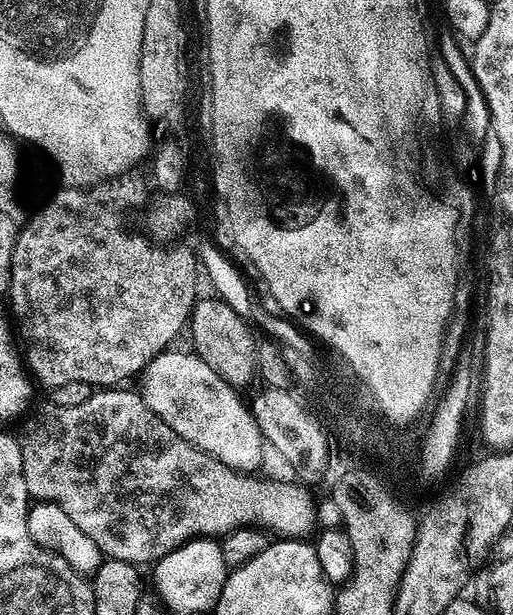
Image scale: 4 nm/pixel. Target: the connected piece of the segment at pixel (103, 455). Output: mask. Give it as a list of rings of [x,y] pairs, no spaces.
[[[98,389],[88,397],[88,401],[83,401],[80,405],[71,407],[55,407],[46,405],[43,411],[38,411],[22,427],[22,435],[17,436],[20,445],[20,457],[22,458],[22,472],[26,488],[31,500],[43,503],[55,503],[72,517],[72,522],[80,529],[81,533],[90,537],[99,546],[103,556],[107,559],[119,559],[128,561],[135,565],[153,565],[158,560],[163,559],[168,553],[172,553],[178,547],[184,546],[190,539],[200,539],[203,537],[225,537],[239,529],[261,529],[275,536],[287,539],[302,539],[310,530],[315,530],[318,523],[318,509],[316,499],[310,496],[311,488],[301,482],[285,483],[282,479],[254,479],[253,474],[233,471],[228,465],[224,465],[219,459],[213,459],[208,453],[204,453],[196,445],[184,441],[180,433],[167,425],[166,422],[142,400],[141,394],[137,390],[122,391],[126,389]]]

